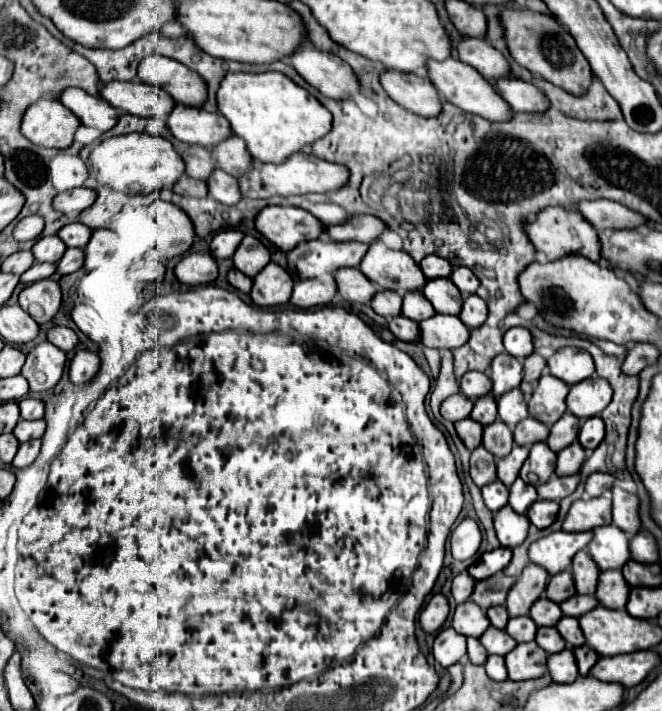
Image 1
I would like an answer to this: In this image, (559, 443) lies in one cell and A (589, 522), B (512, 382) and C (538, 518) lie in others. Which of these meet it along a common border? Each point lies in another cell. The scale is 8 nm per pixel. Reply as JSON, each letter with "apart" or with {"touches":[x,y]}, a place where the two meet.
{"A":"apart","B":"apart","C":"apart"}

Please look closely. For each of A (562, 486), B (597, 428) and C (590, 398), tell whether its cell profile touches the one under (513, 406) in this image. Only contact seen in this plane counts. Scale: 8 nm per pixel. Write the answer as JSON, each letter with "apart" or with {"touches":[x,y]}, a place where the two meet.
{"A":"apart","B":"apart","C":"apart"}

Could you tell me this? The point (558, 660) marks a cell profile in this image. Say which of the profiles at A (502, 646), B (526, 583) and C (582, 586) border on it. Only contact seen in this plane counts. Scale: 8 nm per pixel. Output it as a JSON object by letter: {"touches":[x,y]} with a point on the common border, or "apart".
{"A":"apart","B":"apart","C":"apart"}

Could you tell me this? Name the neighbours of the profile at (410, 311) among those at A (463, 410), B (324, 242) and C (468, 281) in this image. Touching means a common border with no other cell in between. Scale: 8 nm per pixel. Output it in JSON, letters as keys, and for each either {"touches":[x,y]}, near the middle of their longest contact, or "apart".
{"A":"apart","B":"apart","C":"apart"}

